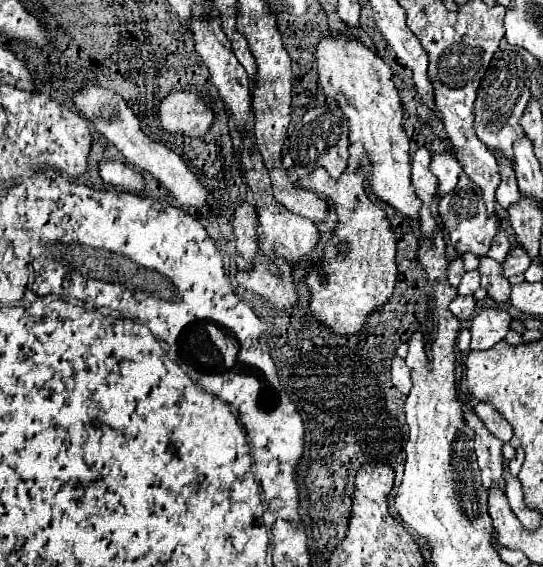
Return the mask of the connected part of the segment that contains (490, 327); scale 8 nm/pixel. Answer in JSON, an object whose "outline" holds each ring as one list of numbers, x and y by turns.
{"outline":[[498,307,482,309,472,319,470,325,470,333,472,333,470,349,490,349,492,345,496,345,506,337,510,323,512,323,512,315,508,311]]}

